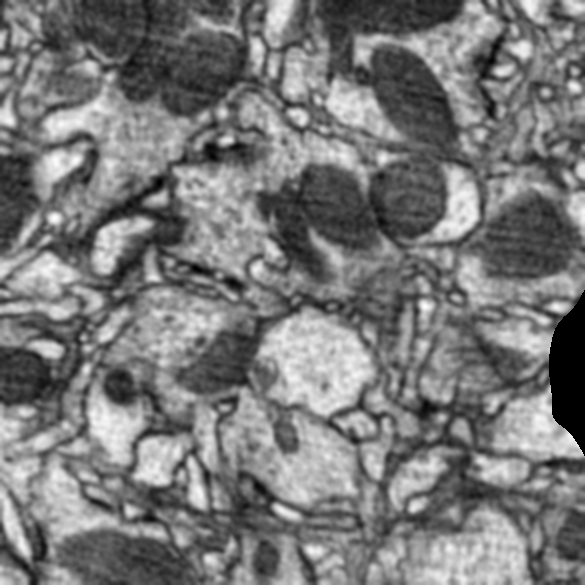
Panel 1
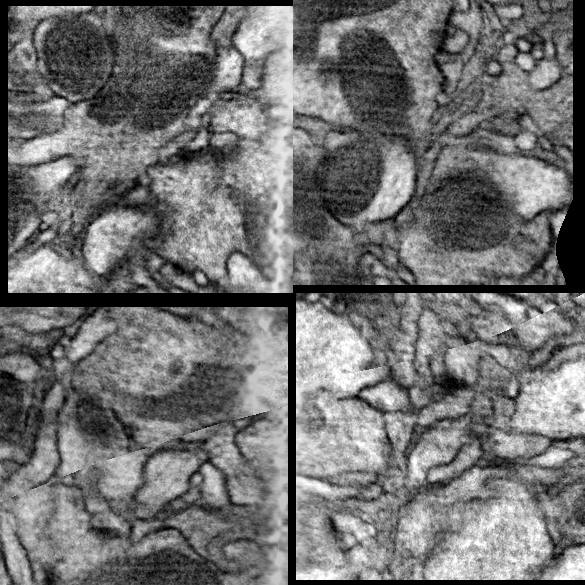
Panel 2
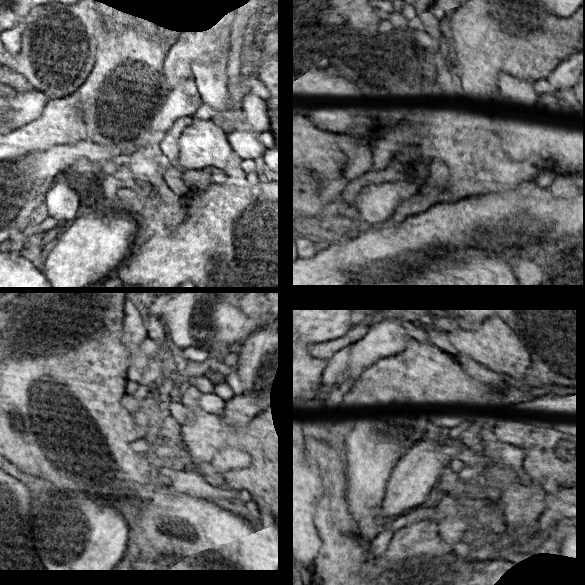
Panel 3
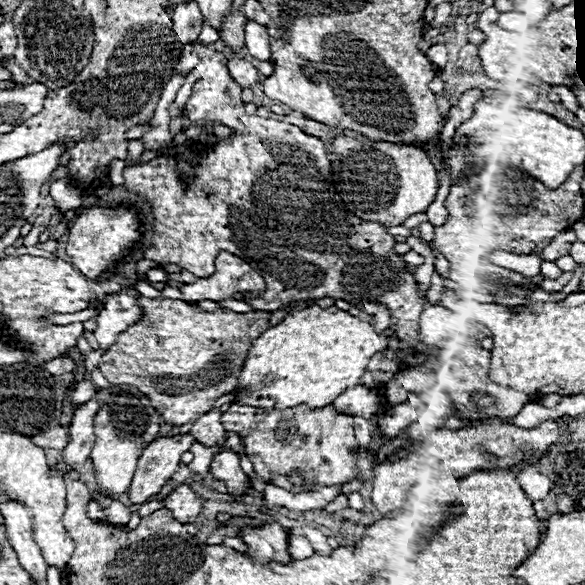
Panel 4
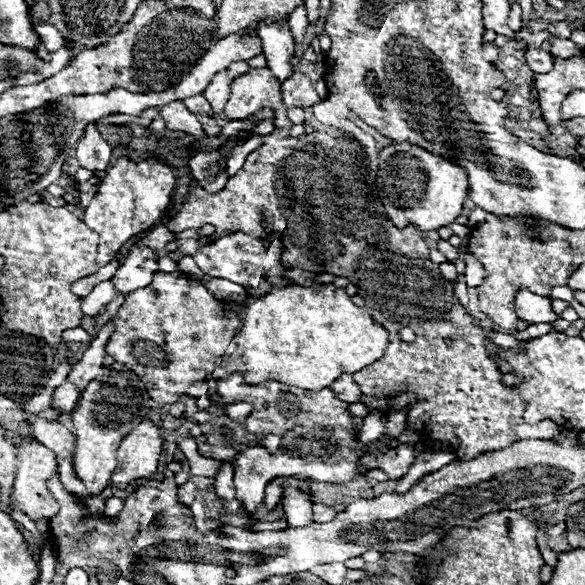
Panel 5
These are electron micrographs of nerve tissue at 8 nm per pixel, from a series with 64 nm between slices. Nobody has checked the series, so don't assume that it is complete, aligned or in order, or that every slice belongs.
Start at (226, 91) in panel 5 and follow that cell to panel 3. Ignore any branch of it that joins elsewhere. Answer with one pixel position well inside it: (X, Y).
(170, 147)

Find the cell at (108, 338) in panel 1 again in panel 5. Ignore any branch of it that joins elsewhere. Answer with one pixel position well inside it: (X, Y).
(141, 264)

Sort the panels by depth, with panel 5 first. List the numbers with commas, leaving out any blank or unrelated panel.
5, 3, 4, 2, 1

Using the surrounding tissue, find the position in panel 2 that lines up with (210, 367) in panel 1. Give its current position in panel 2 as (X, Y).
(188, 397)

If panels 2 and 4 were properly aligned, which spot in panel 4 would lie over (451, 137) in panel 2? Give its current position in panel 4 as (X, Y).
(456, 122)

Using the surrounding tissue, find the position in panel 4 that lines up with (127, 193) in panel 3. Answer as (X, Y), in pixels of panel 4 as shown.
(133, 174)

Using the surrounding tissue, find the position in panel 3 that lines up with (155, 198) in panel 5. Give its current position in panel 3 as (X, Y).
(117, 248)

